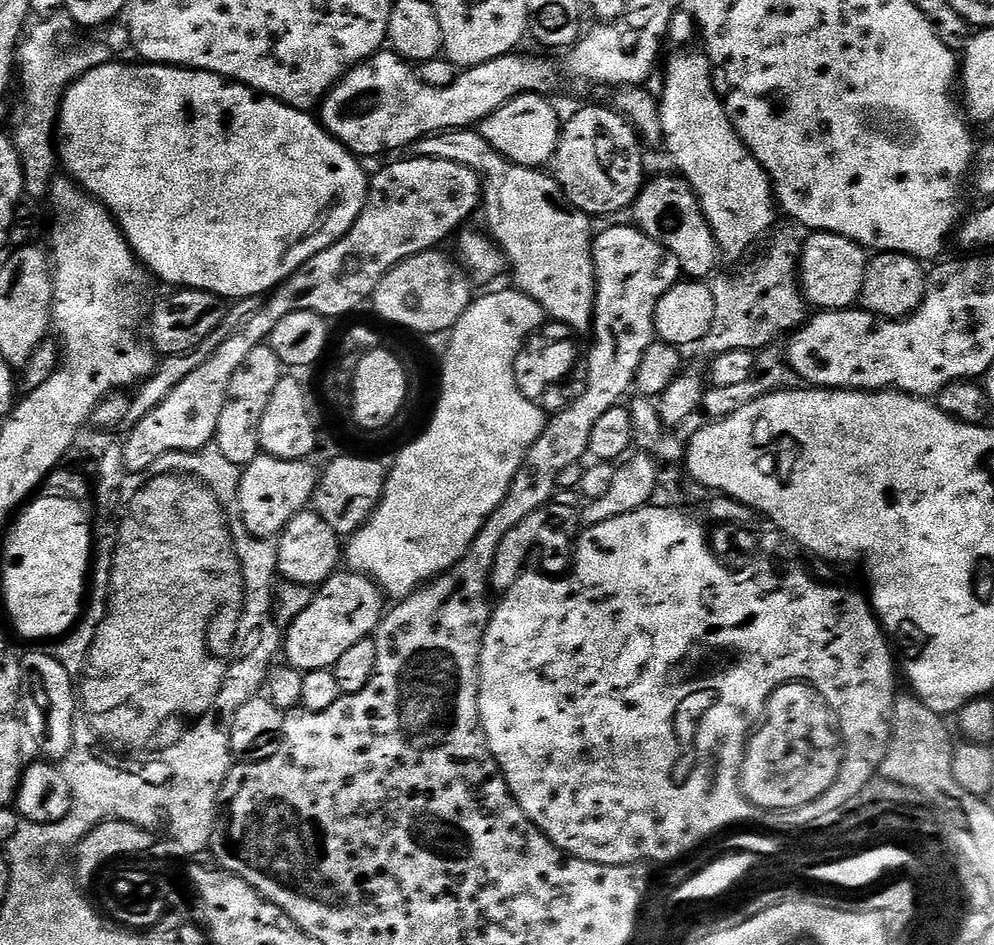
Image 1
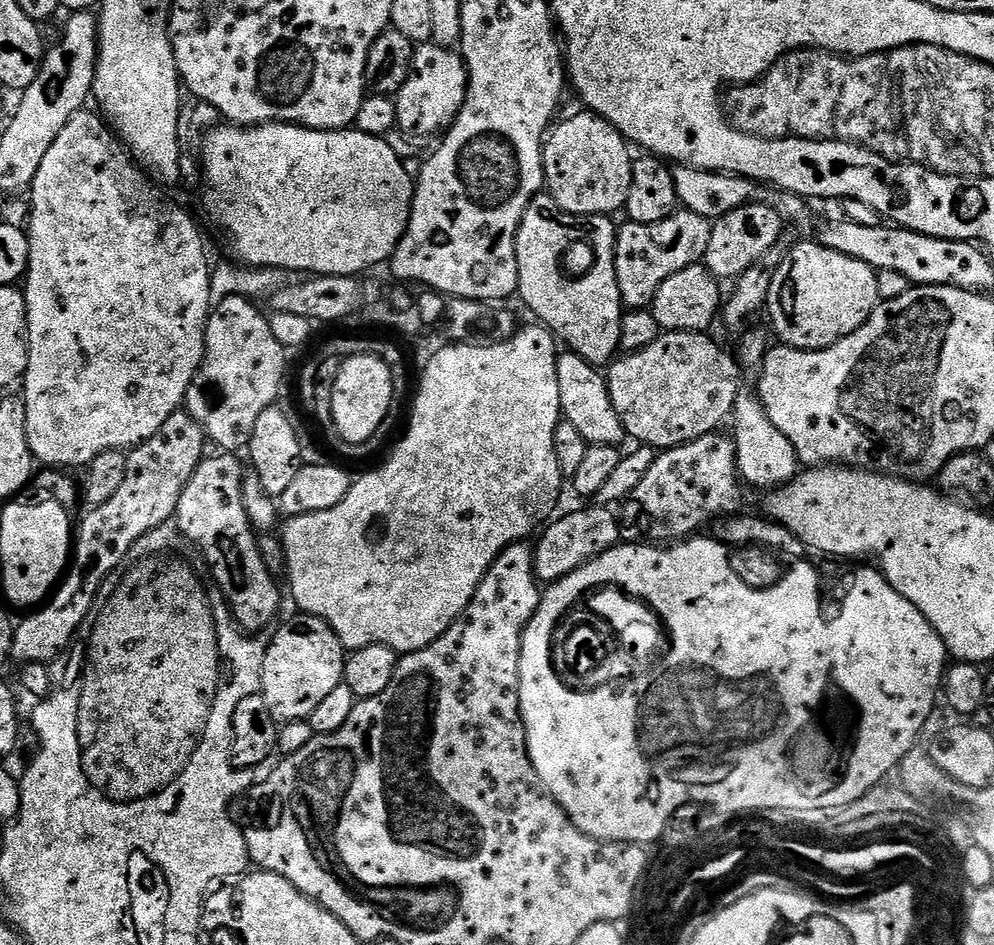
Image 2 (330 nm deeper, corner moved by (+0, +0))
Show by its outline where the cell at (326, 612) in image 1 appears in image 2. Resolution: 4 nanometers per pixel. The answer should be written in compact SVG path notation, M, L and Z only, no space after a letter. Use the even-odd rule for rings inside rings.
M296 614L267 641L260 692L277 725L307 720L314 709L344 679L346 649L326 621L317 616Z

